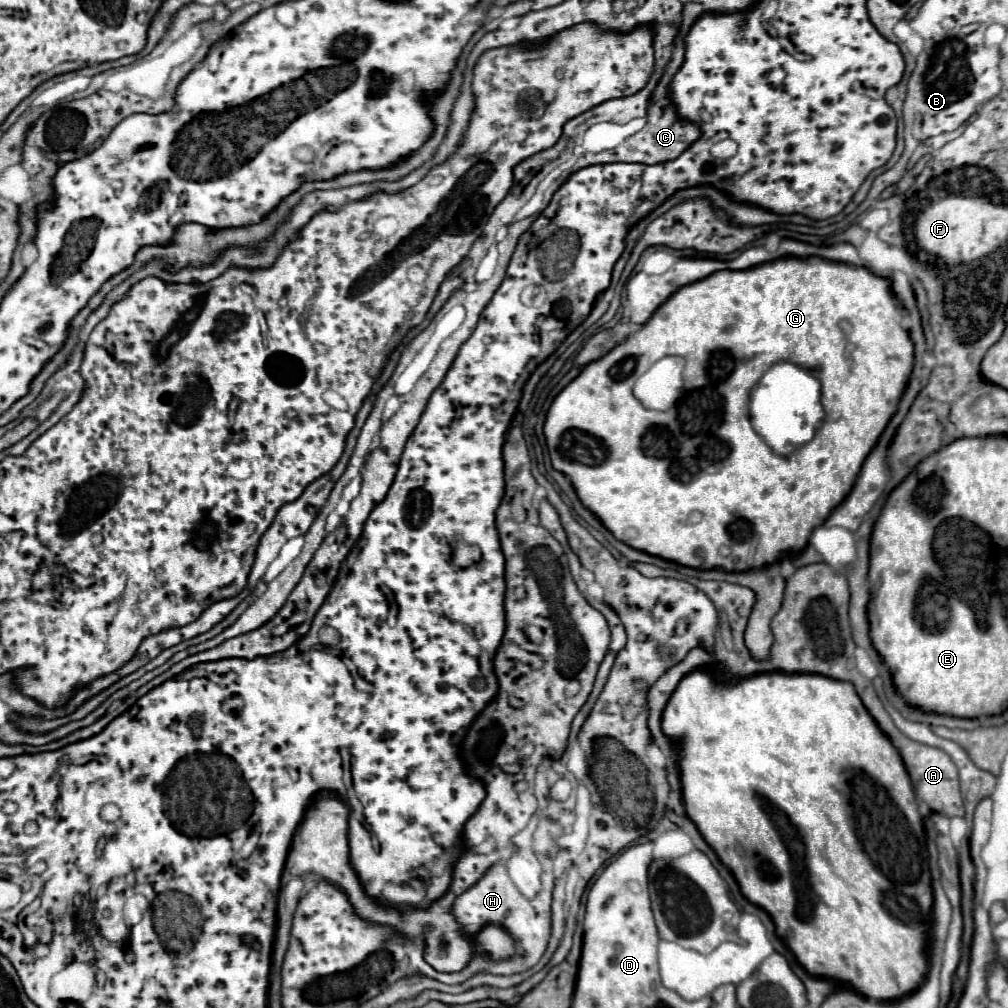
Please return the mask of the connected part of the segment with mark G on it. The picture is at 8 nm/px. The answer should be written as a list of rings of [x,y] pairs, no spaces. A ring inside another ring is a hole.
[[[785,257],[785,259],[763,263],[753,269],[745,269],[745,271],[717,271],[701,281],[695,281],[695,283],[685,285],[679,291],[675,291],[651,315],[651,319],[639,331],[629,335],[623,343],[615,345],[601,359],[595,359],[589,365],[585,365],[585,369],[553,399],[553,403],[547,411],[545,429],[543,429],[551,463],[557,471],[565,473],[571,479],[581,503],[601,519],[601,523],[615,535],[615,539],[631,545],[633,549],[639,549],[649,555],[655,555],[655,557],[661,557],[667,561],[675,561],[679,565],[693,567],[693,569],[723,567],[729,571],[747,571],[747,569],[759,569],[765,565],[773,565],[775,561],[779,561],[779,557],[783,553],[805,549],[809,543],[809,535],[819,525],[825,523],[825,519],[831,515],[831,511],[839,503],[843,503],[843,499],[849,495],[849,491],[857,479],[857,473],[859,473],[865,457],[871,453],[879,435],[887,427],[889,419],[895,415],[899,399],[905,391],[905,385],[907,385],[911,369],[913,369],[913,341],[909,339],[909,333],[901,327],[901,317],[903,317],[903,311],[901,311],[895,295],[891,293],[889,281],[873,275],[865,267],[825,261],[819,257],[809,257],[809,259]],[[665,355],[681,355],[687,361],[681,413],[677,409],[669,409],[665,413],[645,411],[641,407],[641,403],[637,403],[637,399],[631,395],[631,387],[633,387],[635,379],[639,379],[649,369],[649,365],[653,365],[657,359],[661,359]],[[723,545],[731,547],[731,553],[725,557],[719,555],[719,547],[723,547]]]

